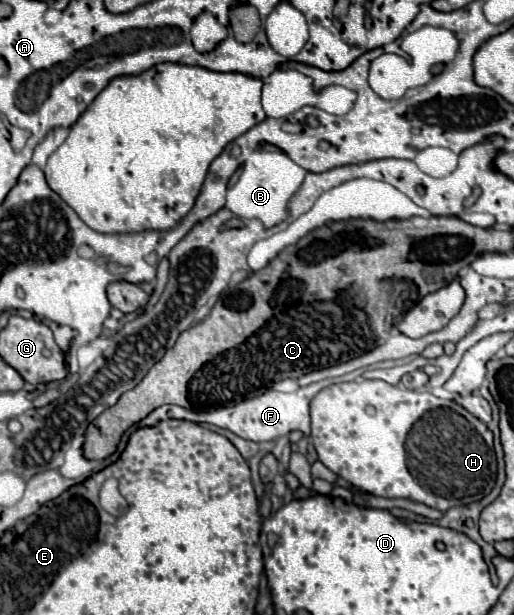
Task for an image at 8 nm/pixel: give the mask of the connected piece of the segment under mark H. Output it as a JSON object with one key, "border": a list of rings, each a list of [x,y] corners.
{"border":[[[354,381],[354,383],[336,383],[332,387],[322,389],[314,399],[312,399],[312,407],[310,407],[310,415],[312,415],[312,443],[314,449],[318,453],[318,459],[332,469],[336,475],[340,475],[342,479],[346,479],[348,483],[352,483],[354,487],[370,493],[370,495],[378,495],[378,497],[404,497],[404,499],[412,499],[412,501],[420,501],[432,509],[438,511],[446,511],[450,507],[460,507],[460,505],[470,505],[474,501],[480,501],[482,497],[486,497],[496,481],[496,455],[494,455],[494,435],[492,431],[486,427],[486,423],[482,423],[480,419],[476,419],[472,413],[468,413],[462,405],[458,405],[456,401],[448,401],[448,399],[440,399],[428,391],[410,391],[410,389],[400,389],[394,385],[388,385],[386,381]]]}

